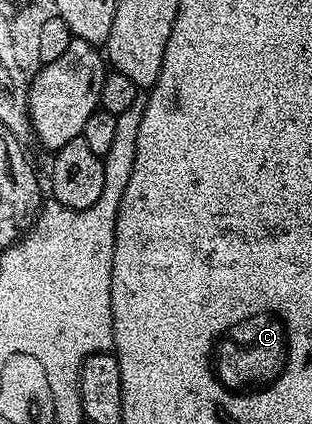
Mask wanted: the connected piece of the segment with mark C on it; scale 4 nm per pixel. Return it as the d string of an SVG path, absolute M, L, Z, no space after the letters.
M252 305L246 317L230 321L210 337L210 349L206 349L206 369L230 397L258 397L258 393L270 393L286 373L290 373L290 360L294 358L294 343L290 341L290 325L278 309Z

